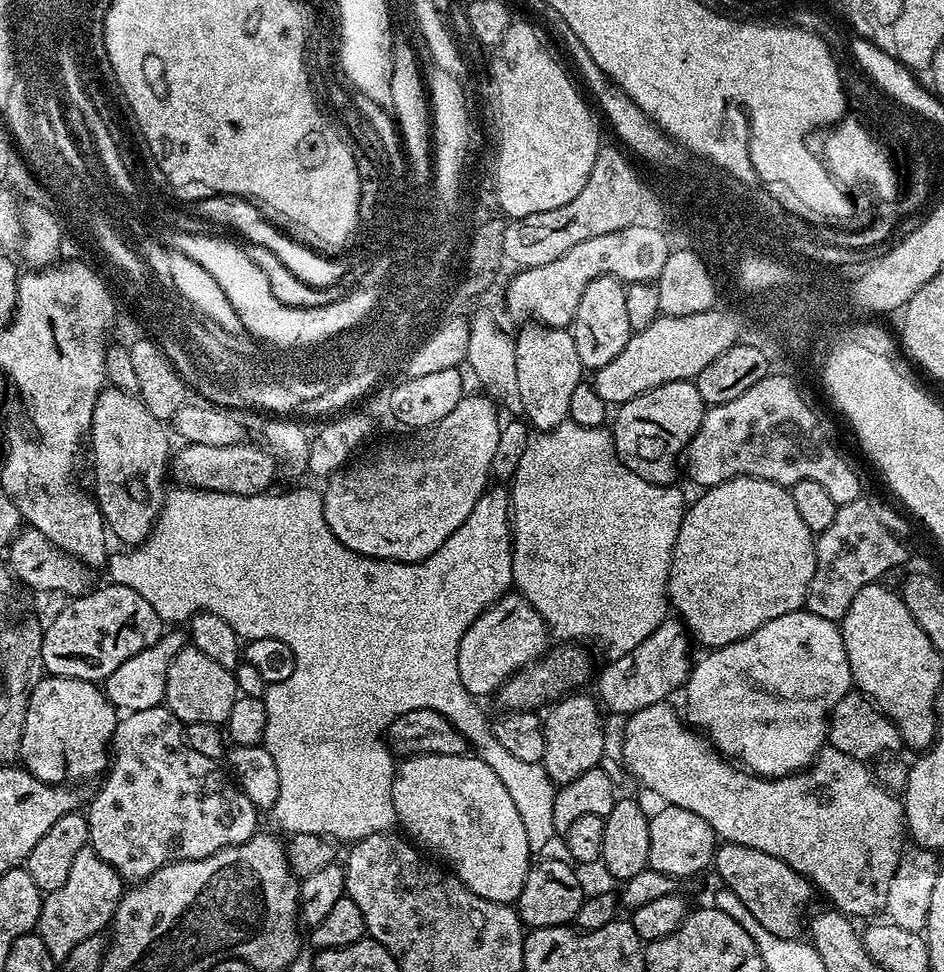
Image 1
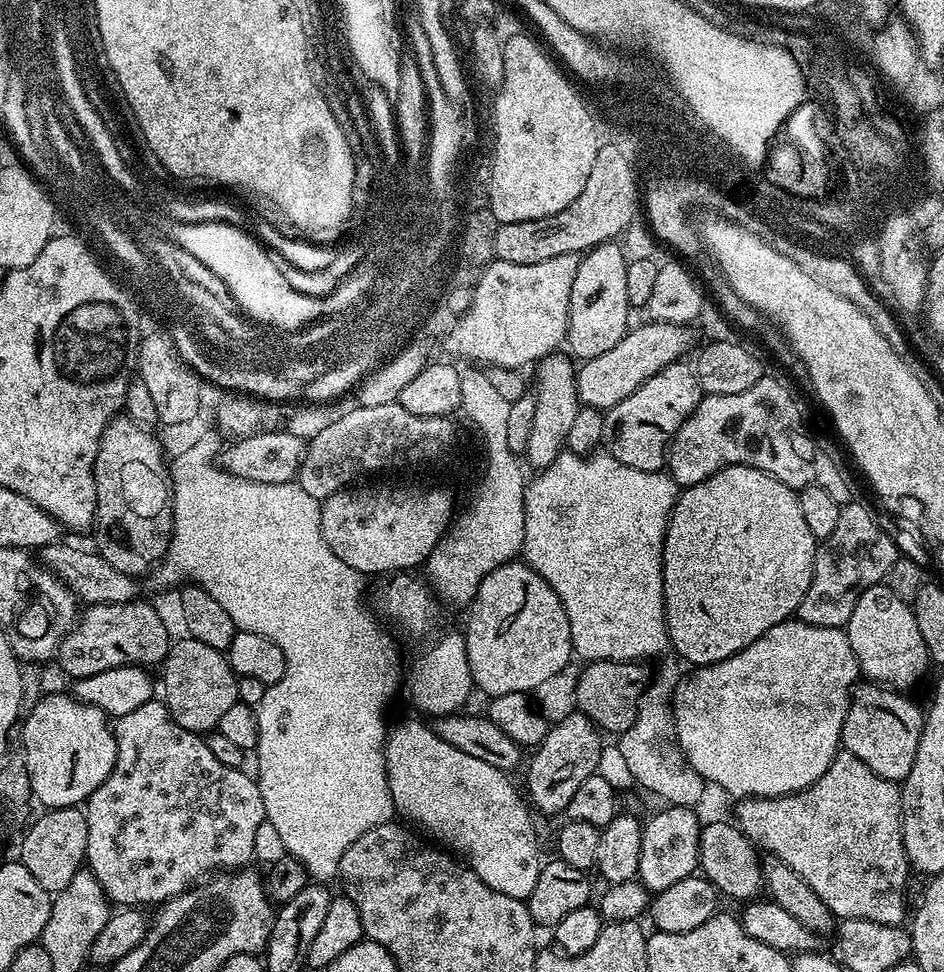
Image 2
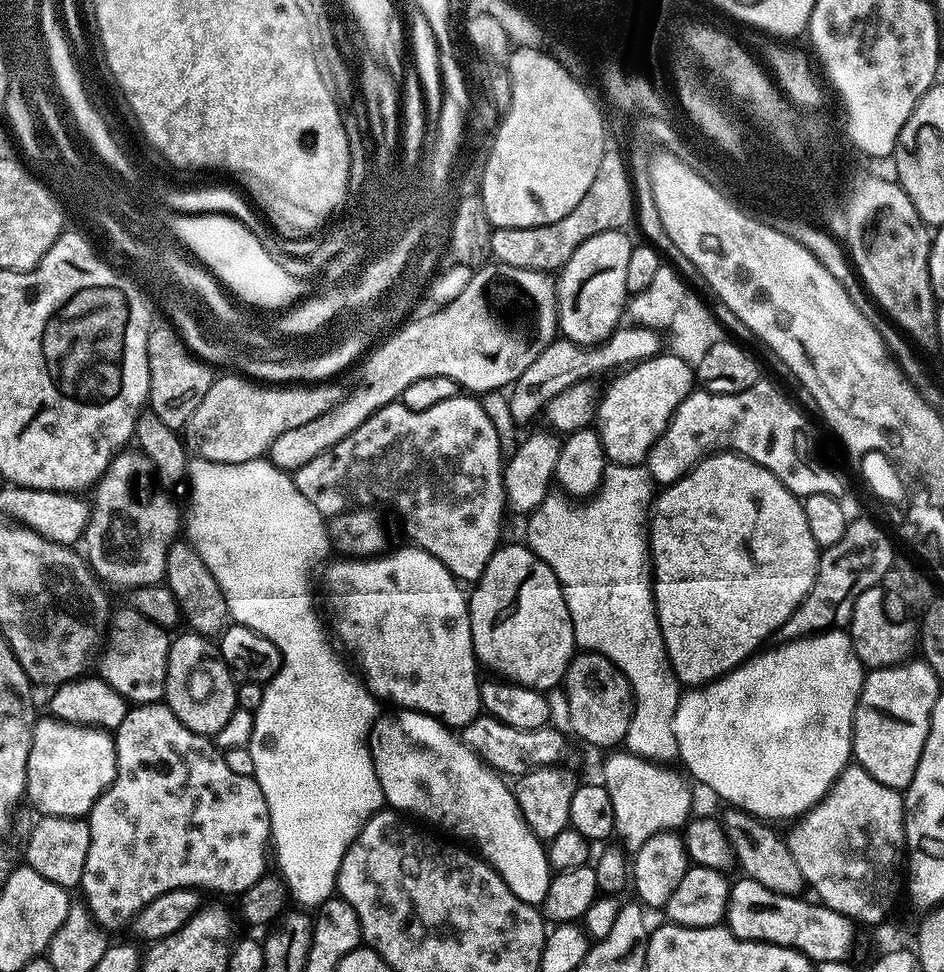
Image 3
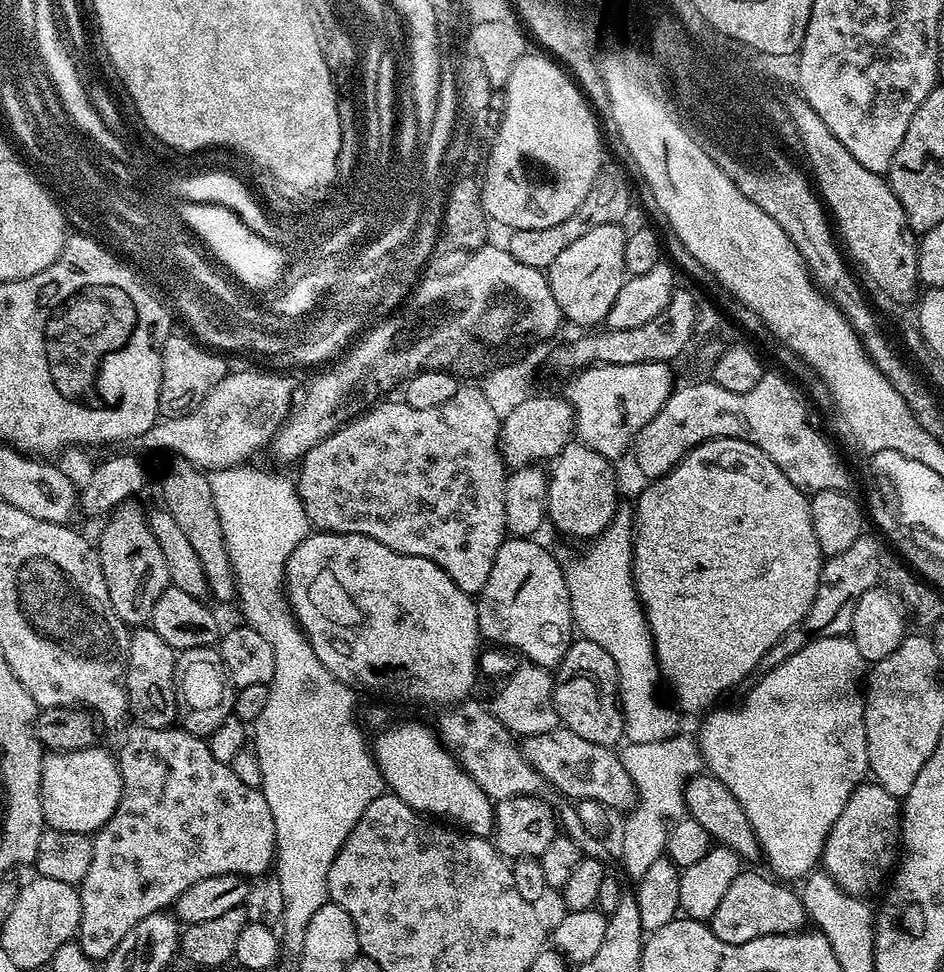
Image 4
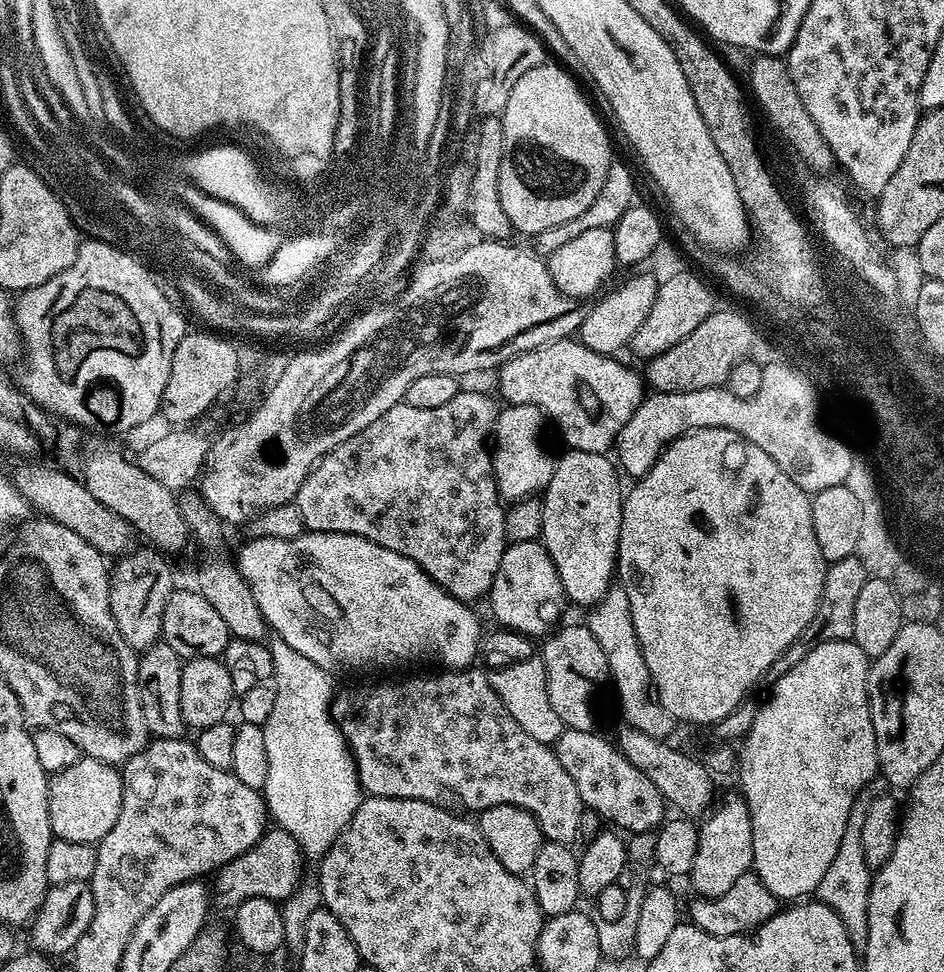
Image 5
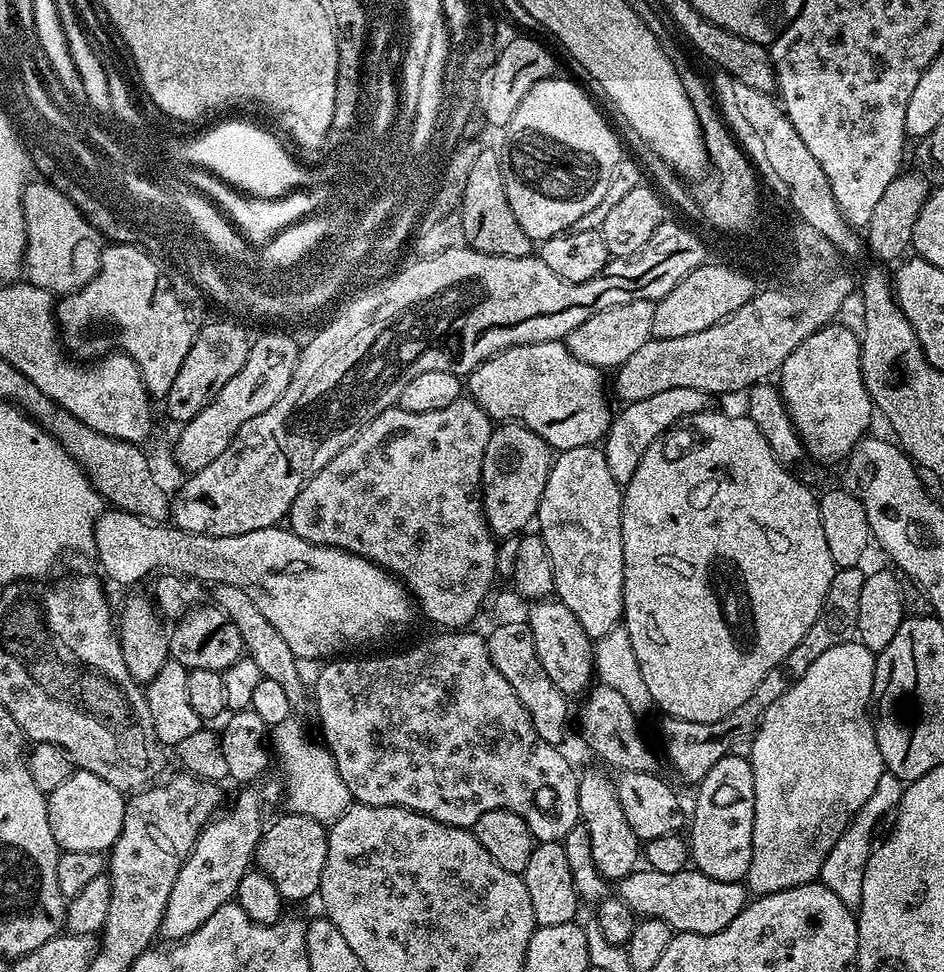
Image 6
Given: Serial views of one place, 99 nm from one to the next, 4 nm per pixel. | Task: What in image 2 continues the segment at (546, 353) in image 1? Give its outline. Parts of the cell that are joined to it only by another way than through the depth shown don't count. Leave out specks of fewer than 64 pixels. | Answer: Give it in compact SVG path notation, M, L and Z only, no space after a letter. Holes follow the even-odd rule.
M560 355L545 356L534 368L537 380L536 389L534 389L536 397L534 426L530 426L530 442L526 442L524 447L526 457L528 456L527 467L529 469L532 467L532 470L550 466L550 462L560 452L565 451L574 418L582 407L576 394L577 365L567 355L564 355L565 357Z

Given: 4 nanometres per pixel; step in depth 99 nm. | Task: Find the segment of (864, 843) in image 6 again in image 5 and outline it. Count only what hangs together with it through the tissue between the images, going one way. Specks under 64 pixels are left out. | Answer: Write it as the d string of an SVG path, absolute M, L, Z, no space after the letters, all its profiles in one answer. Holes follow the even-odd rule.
M860 802L852 807L848 825L842 834L842 842L838 846L838 854L834 854L834 862L830 862L830 867L826 870L822 882L816 887L814 893L815 899L830 906L830 910L838 914L838 918L842 920L842 926L846 926L852 943L857 946L863 946L868 940L868 895L873 877L862 850L862 826L865 811L865 805Z

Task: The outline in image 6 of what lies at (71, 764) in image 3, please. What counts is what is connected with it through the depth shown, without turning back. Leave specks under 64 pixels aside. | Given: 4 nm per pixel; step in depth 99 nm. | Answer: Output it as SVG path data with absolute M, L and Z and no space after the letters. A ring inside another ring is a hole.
M73 770L54 791L47 793L47 798L50 834L54 834L54 842L61 852L94 850L107 853L112 849L122 830L125 793L98 778L98 774Z

